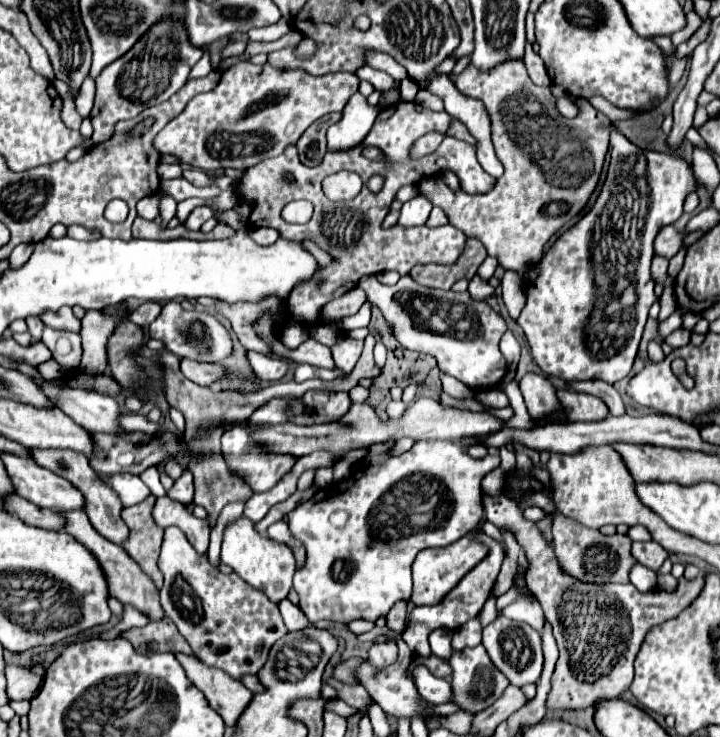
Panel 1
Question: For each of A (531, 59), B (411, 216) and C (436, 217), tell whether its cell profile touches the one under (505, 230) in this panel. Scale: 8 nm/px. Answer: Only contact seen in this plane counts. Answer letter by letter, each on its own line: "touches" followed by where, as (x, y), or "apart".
A: touches (533, 81)
B: touches (427, 198)
C: touches (442, 211)

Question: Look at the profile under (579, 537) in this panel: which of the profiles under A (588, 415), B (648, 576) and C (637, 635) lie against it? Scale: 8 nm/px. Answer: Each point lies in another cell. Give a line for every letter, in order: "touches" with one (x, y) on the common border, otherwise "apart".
A: apart
B: touches (629, 572)
C: touches (577, 577)

